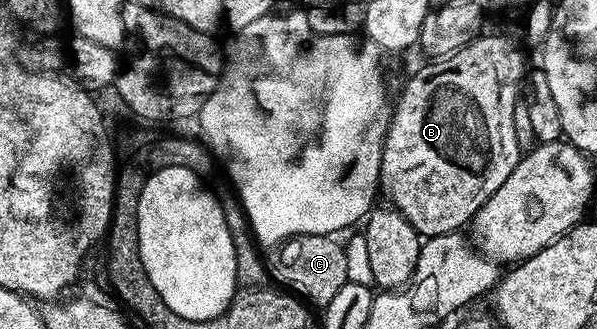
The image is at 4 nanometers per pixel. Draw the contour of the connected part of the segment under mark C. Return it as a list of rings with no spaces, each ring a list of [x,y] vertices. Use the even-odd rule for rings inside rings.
[[[333,234],[292,236],[274,251],[274,256],[269,256],[269,278],[275,279],[279,288],[301,297],[307,304],[315,303],[318,309],[326,308],[351,278],[350,259],[336,240]]]

